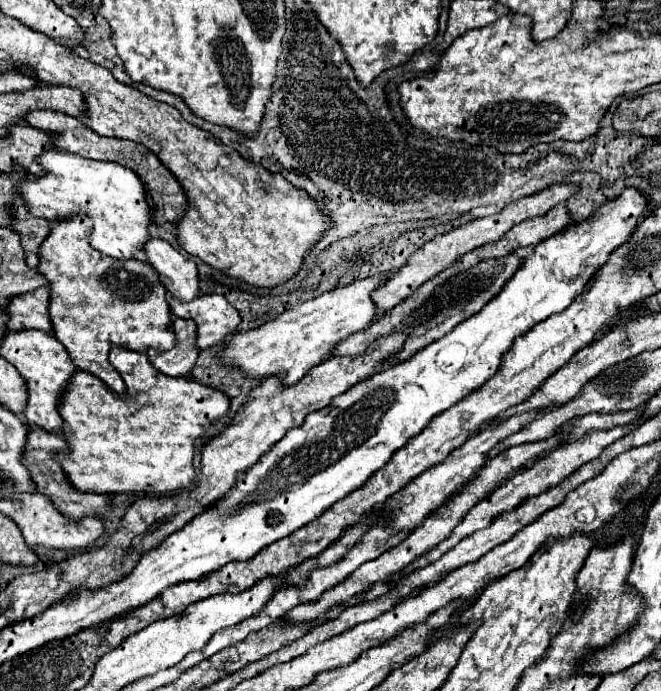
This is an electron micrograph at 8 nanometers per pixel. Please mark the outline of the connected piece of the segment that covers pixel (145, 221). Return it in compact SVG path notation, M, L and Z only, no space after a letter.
M48 150L38 158L38 164L44 170L44 176L26 176L16 184L18 194L22 196L28 212L32 216L44 218L44 220L58 220L58 218L68 218L74 212L82 212L92 220L92 230L90 230L90 246L96 248L98 252L104 252L112 258L138 258L142 252L144 242L150 238L148 226L152 224L152 212L150 204L146 200L144 184L136 174L120 164L112 162L98 162L98 160L88 160L72 152L64 150Z

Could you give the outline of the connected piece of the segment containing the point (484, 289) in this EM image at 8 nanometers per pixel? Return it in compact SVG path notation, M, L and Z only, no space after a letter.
M508 254L502 258L486 258L486 260L480 260L476 266L472 266L470 270L464 270L464 272L452 276L450 280L446 280L442 286L438 286L434 290L434 294L430 298L426 298L422 302L422 306L418 306L414 310L412 322L402 328L404 334L408 334L402 350L396 352L392 358L388 358L386 364L396 364L396 362L404 362L404 360L412 358L416 352L420 352L428 344L446 336L454 326L458 326L466 318L480 312L504 288L504 284L514 276L514 272L518 270L520 264L522 264L522 260L516 254Z

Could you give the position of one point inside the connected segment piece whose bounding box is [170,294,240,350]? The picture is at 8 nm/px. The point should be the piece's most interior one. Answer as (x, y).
(214, 317)

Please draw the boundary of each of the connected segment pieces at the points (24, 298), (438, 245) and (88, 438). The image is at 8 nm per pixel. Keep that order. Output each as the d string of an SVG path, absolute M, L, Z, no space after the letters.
M38 288L32 292L24 292L20 296L14 296L8 306L4 308L4 312L8 314L8 322L6 328L8 330L28 330L28 328L36 328L36 330L44 330L50 332L52 324L50 324L50 316L48 316L48 288Z
M552 184L532 196L526 196L526 198L520 198L516 202L510 202L506 204L500 212L492 214L492 216L484 216L484 218L476 218L468 224L462 224L462 226L456 226L452 228L448 234L440 234L436 238L432 238L430 242L426 242L422 248L418 248L410 258L408 262L394 274L390 276L382 286L378 286L374 292L372 292L372 300L376 302L376 320L380 316L384 316L388 310L392 310L396 304L400 304L406 296L410 296L416 288L420 288L426 280L434 278L436 274L440 274L442 270L446 270L450 264L454 264L460 256L472 252L474 248L478 246L484 246L488 242L496 242L496 238L500 238L502 234L506 234L512 226L524 222L524 220L530 220L530 218L536 218L536 216L544 216L550 208L554 208L556 204L562 204L566 202L570 196L574 196L580 188L576 184Z
M112 346L110 364L120 372L126 382L126 394L116 394L102 380L88 372L74 372L68 380L60 400L58 414L62 416L62 436L68 444L68 454L52 452L52 458L60 464L72 486L84 492L96 494L122 494L122 492L176 492L192 486L194 482L194 440L204 434L210 422L228 412L228 396L210 386L186 378L172 378L160 374L144 352Z

